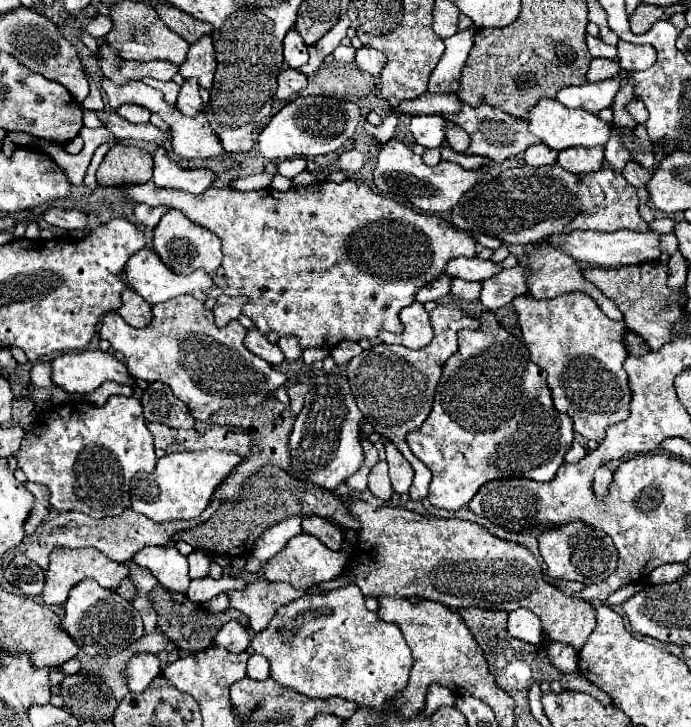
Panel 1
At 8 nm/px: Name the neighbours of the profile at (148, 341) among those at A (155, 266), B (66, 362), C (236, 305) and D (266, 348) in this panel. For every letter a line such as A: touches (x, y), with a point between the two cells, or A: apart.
A: touches (170, 298)
B: touches (128, 370)
C: touches (216, 323)
D: touches (254, 353)

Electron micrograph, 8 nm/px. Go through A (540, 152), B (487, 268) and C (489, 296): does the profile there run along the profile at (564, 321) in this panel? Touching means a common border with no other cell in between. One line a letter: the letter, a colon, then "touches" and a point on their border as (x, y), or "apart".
A: apart
B: apart
C: touches (518, 296)

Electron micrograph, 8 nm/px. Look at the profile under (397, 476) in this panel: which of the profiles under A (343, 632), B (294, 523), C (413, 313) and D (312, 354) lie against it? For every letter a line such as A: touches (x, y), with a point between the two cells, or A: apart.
A: apart
B: apart
C: apart
D: apart

